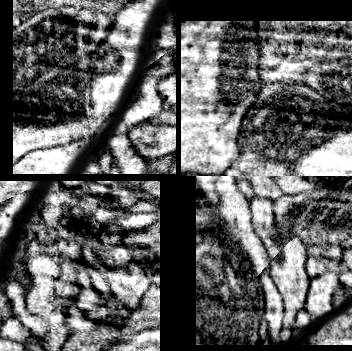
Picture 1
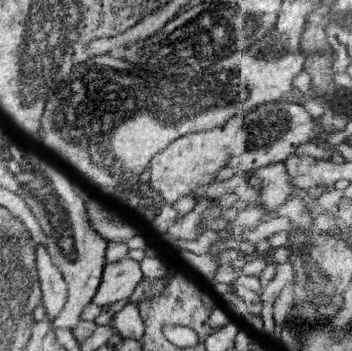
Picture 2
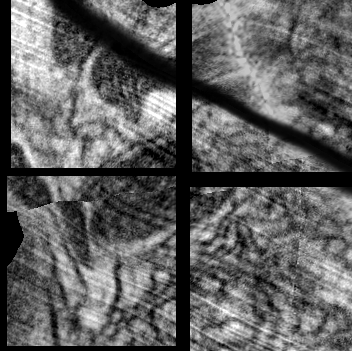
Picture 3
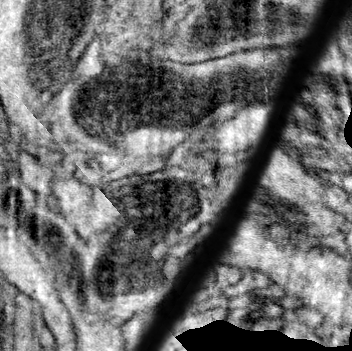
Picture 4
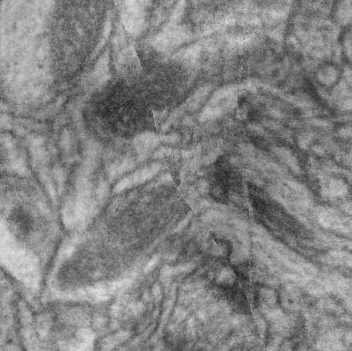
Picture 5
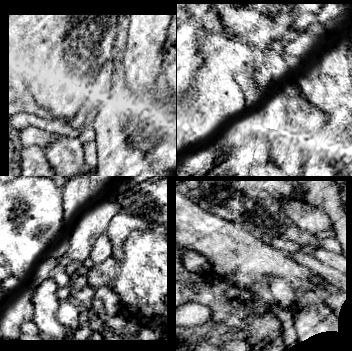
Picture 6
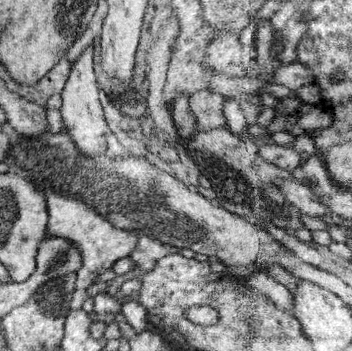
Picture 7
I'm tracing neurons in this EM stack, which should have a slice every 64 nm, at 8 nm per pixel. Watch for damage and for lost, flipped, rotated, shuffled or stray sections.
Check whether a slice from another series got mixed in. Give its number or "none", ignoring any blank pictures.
none

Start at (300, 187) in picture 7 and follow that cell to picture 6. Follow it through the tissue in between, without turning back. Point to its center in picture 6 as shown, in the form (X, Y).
(315, 221)

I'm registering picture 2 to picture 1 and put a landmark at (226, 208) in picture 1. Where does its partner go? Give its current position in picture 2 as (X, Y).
(50, 180)

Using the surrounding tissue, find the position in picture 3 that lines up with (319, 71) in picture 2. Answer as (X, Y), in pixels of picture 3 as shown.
(308, 68)

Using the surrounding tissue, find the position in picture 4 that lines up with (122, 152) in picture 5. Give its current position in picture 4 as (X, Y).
(115, 147)

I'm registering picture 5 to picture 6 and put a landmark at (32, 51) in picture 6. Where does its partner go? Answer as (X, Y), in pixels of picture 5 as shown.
(28, 22)

